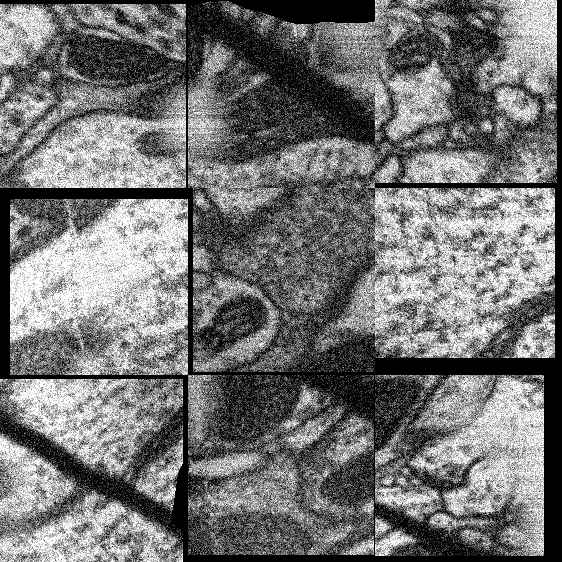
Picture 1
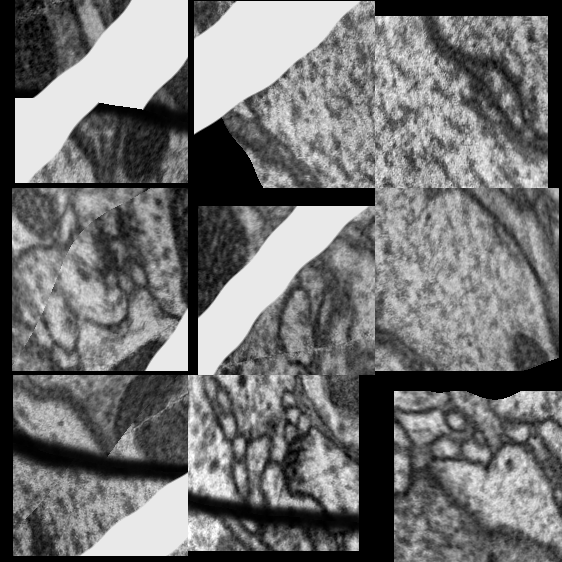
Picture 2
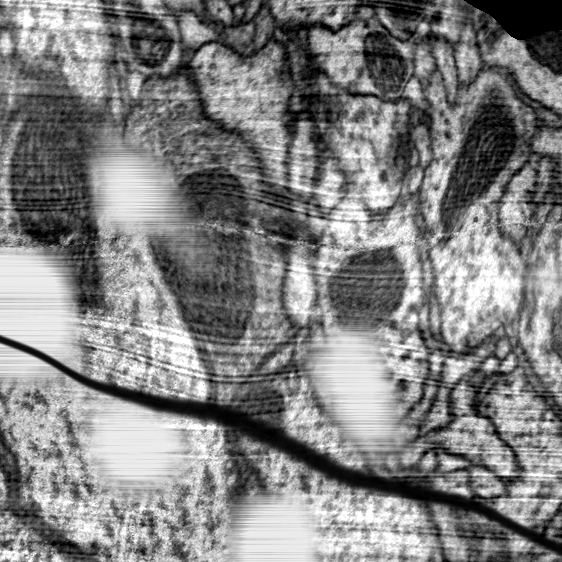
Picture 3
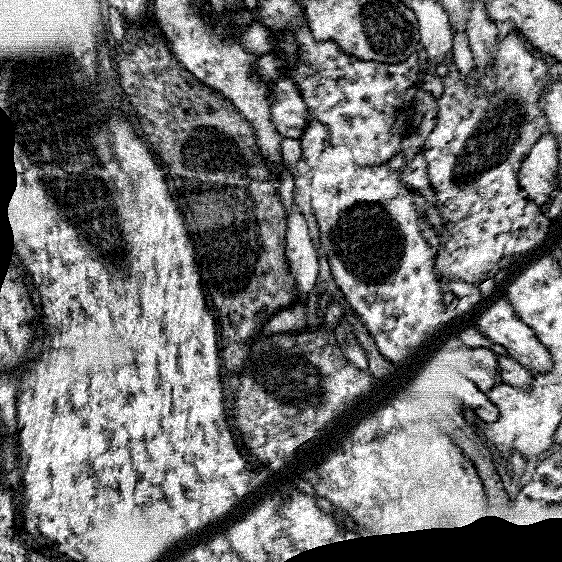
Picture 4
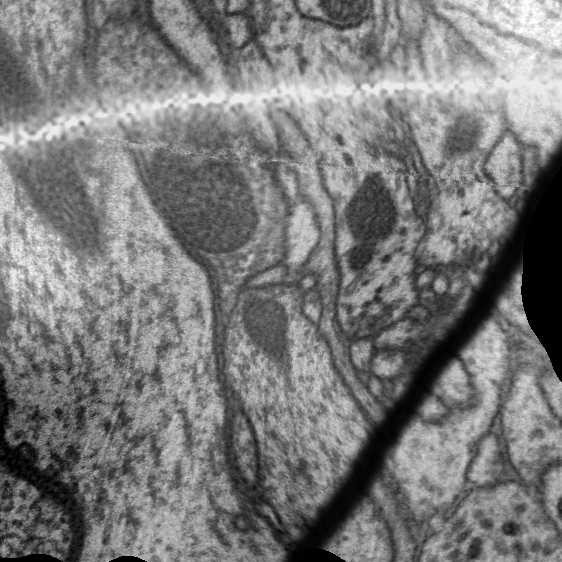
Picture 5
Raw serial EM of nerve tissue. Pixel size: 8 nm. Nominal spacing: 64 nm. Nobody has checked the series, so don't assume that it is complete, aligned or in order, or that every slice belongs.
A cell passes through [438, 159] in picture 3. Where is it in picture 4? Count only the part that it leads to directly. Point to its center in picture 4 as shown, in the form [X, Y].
[487, 125]

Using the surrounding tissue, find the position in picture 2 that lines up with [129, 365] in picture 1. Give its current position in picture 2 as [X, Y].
[24, 472]

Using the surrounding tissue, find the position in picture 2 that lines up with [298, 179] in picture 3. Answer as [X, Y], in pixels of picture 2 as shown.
[39, 339]

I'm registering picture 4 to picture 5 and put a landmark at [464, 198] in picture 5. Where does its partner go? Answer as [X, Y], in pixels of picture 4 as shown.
[489, 212]

